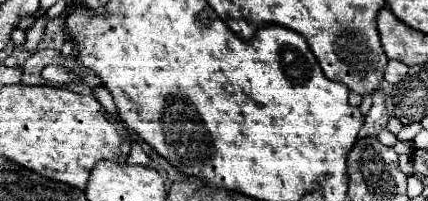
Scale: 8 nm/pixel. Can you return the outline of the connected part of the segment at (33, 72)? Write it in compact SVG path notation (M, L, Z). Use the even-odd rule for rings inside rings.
M45 49L45 51L35 51L23 65L23 83L27 85L43 85L47 83L43 77L41 77L41 69L49 63L55 63L55 61L61 61L59 59L59 51L53 51L53 49Z

